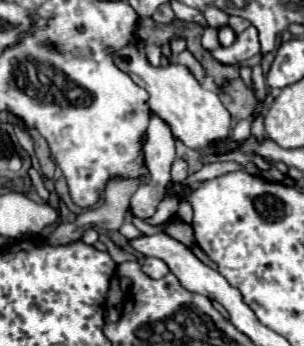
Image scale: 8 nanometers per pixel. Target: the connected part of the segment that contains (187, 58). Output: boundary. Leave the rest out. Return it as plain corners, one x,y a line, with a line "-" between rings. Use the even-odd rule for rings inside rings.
182,51
182,53
178,53
178,55
170,55
168,57
170,59
170,63
178,63
178,65
184,65
200,83
204,83
204,79
206,79
206,73
204,73
204,69
202,69
202,65
194,59
194,55
190,53
190,51

